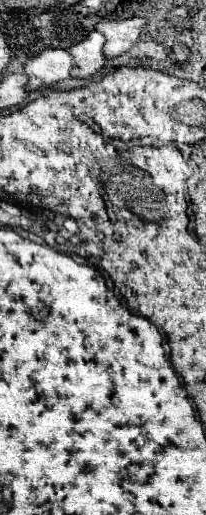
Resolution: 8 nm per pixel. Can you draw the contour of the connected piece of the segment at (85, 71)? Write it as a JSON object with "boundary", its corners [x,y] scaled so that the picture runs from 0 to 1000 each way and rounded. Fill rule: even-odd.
{"boundary":[[[481,60],[432,64],[432,72],[325,99],[374,115],[374,130],[354,134],[354,150],[374,153],[451,153],[519,126],[519,111],[500,103],[510,72]]]}

